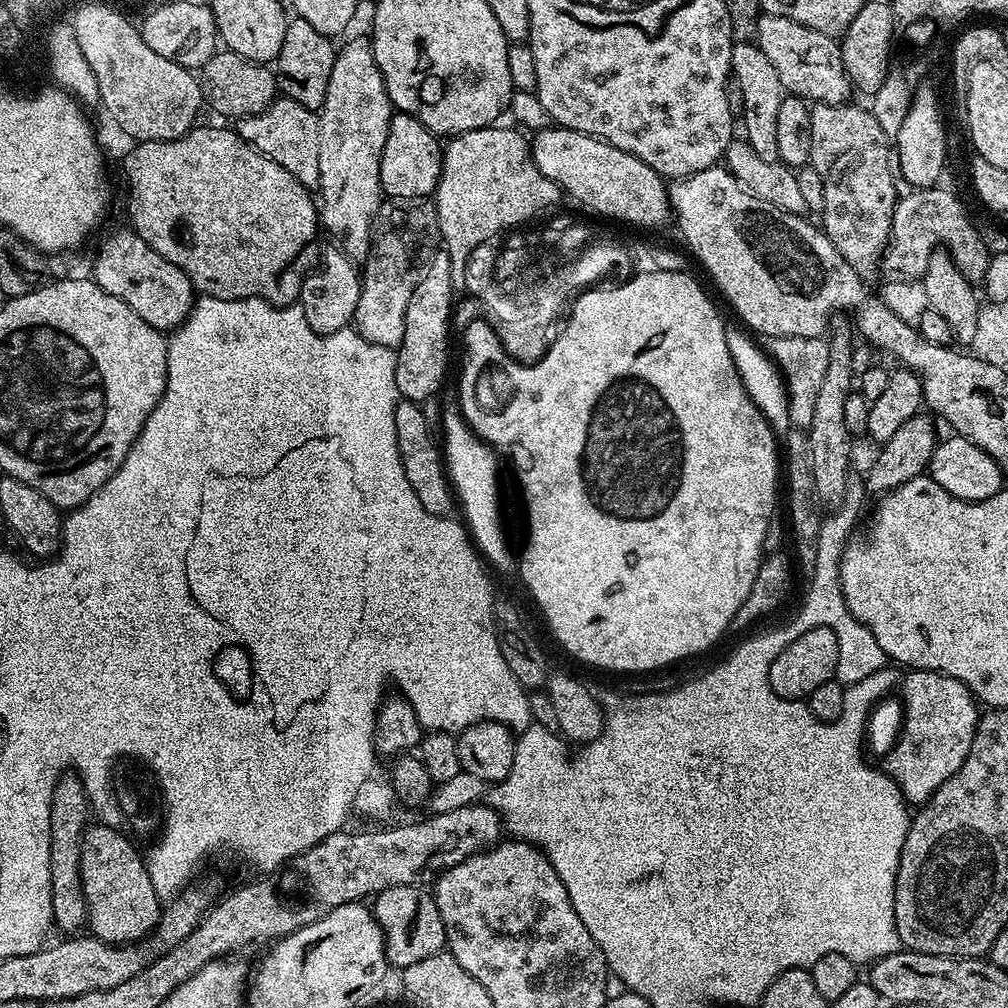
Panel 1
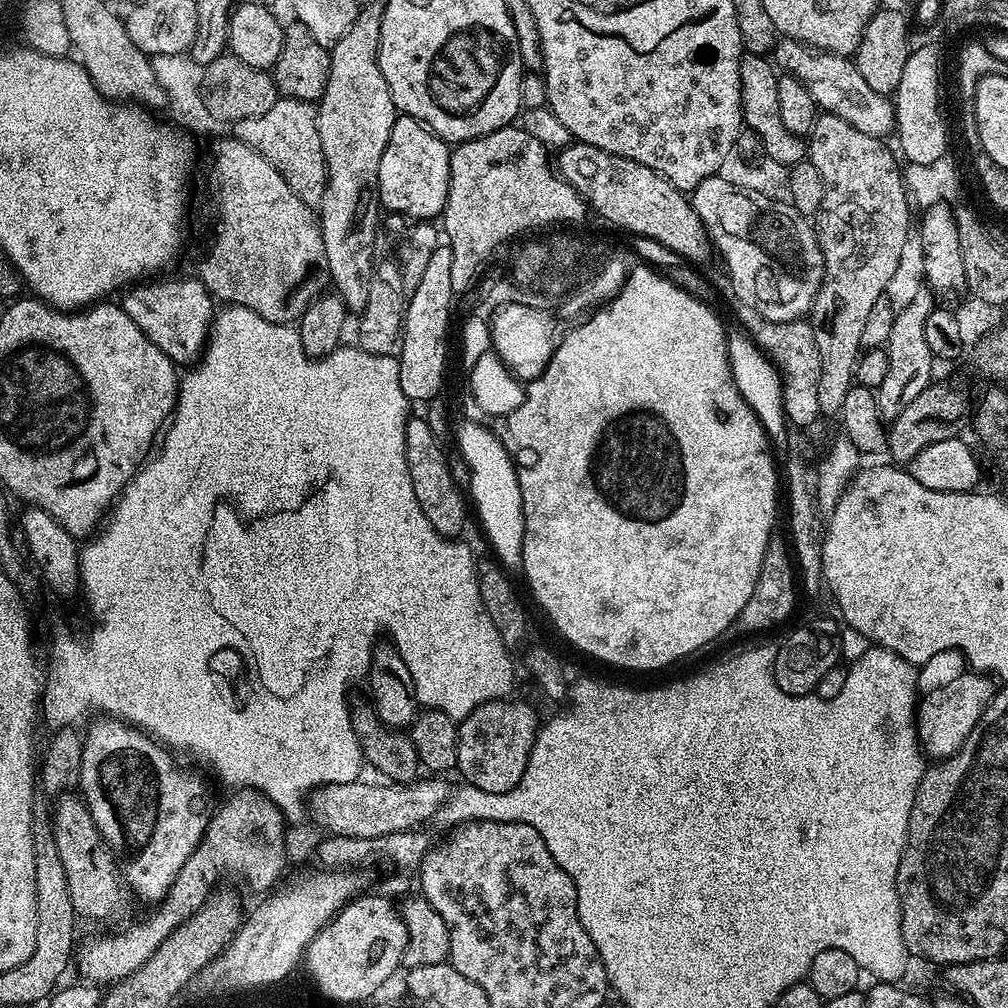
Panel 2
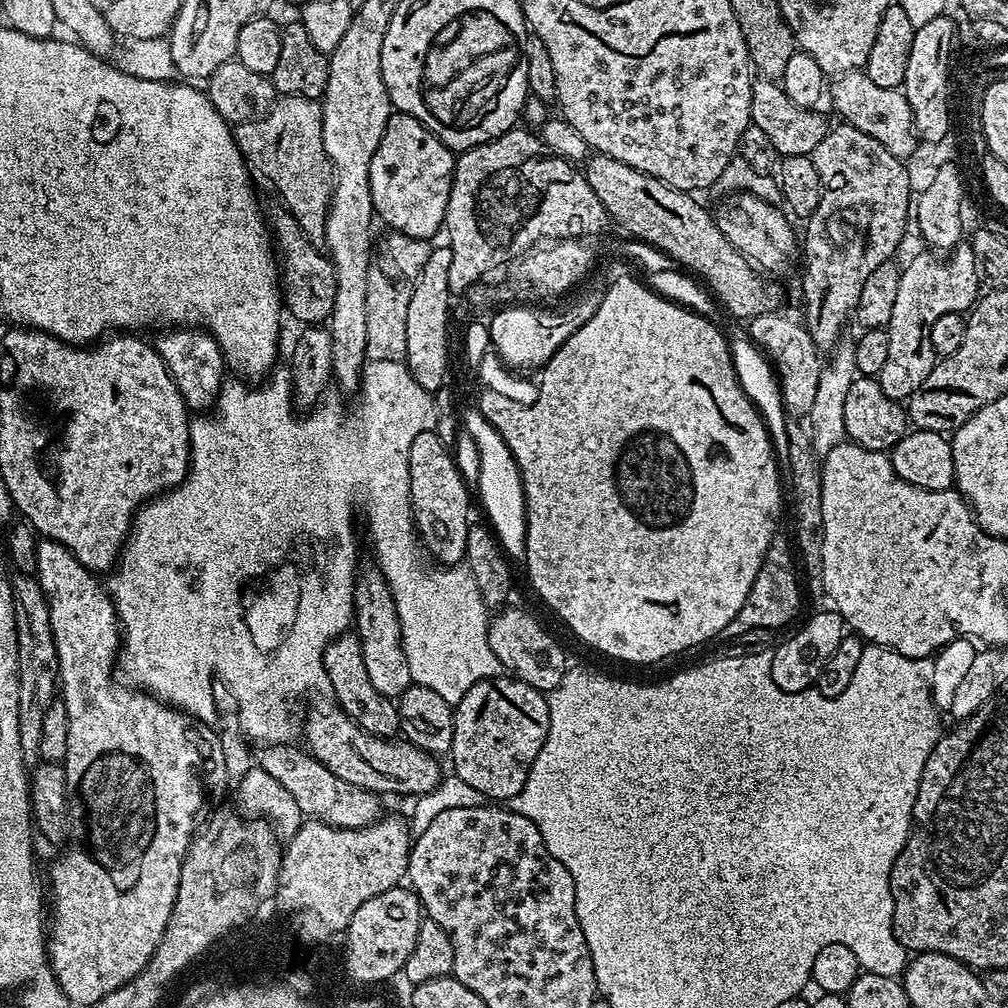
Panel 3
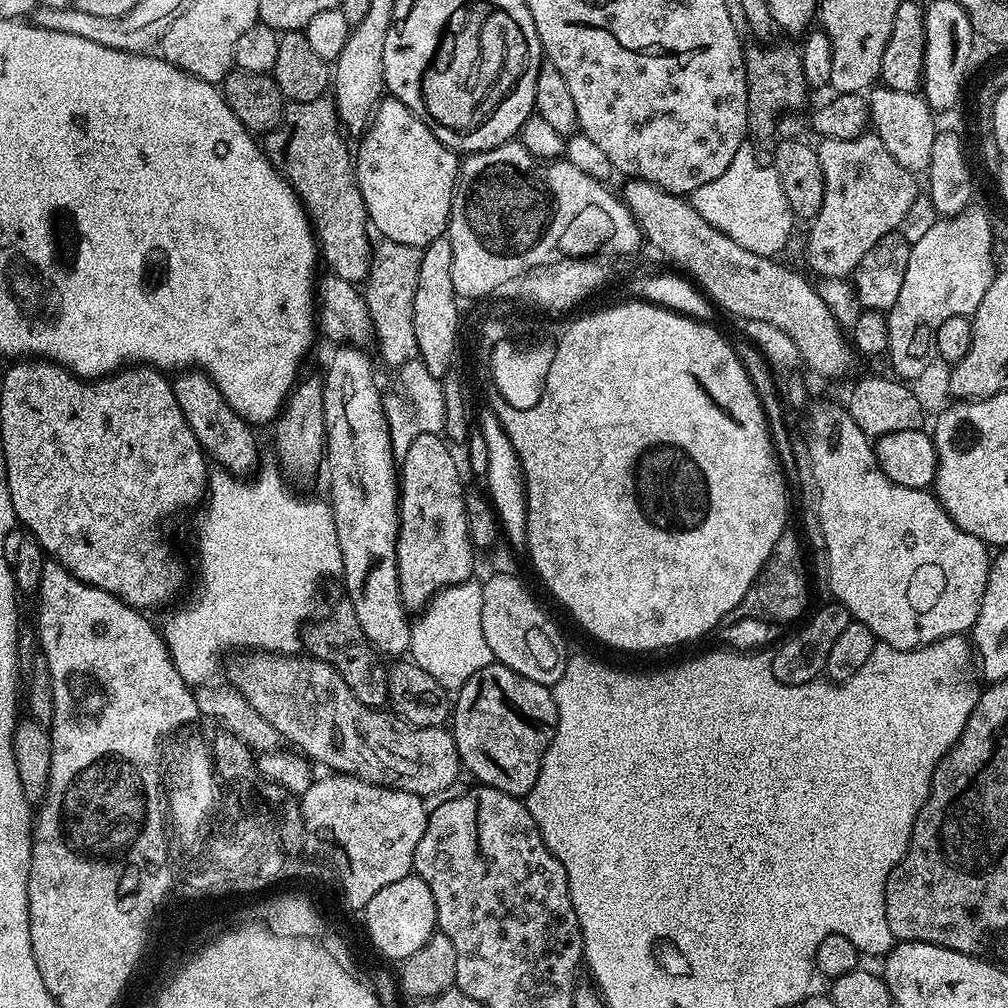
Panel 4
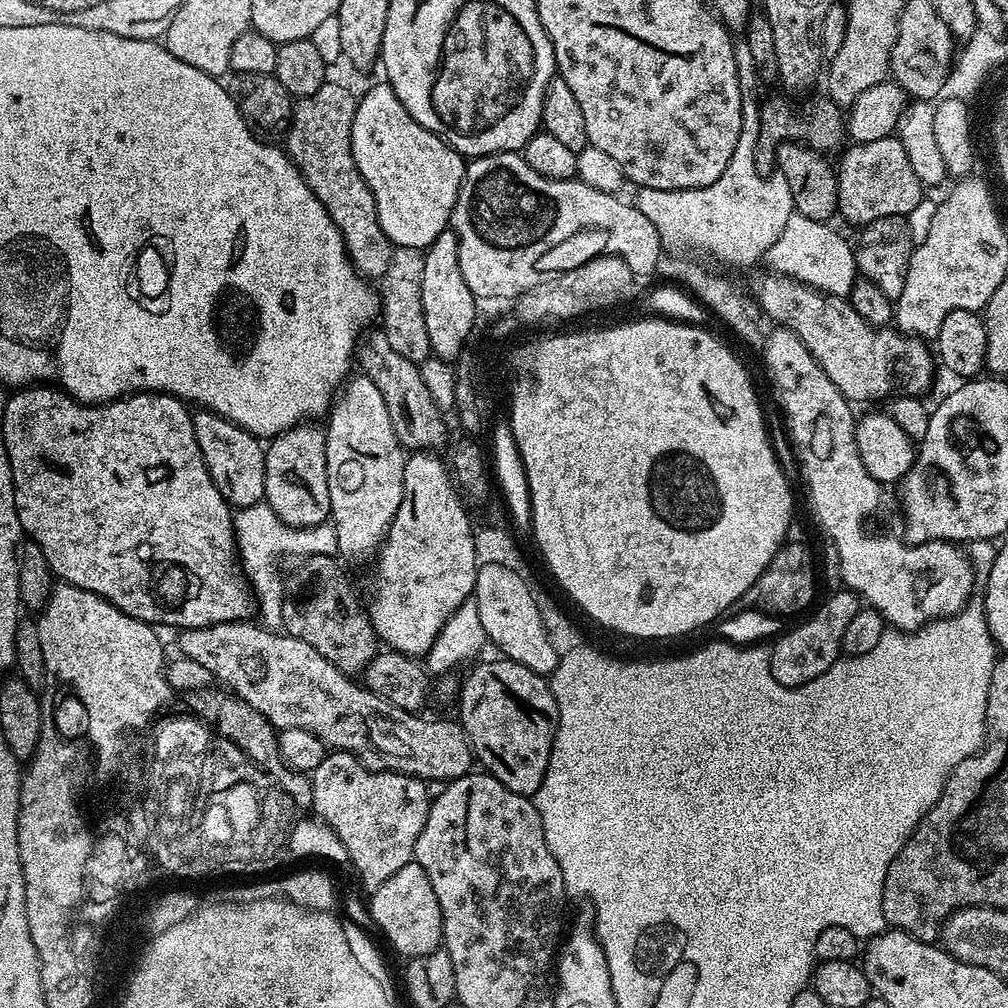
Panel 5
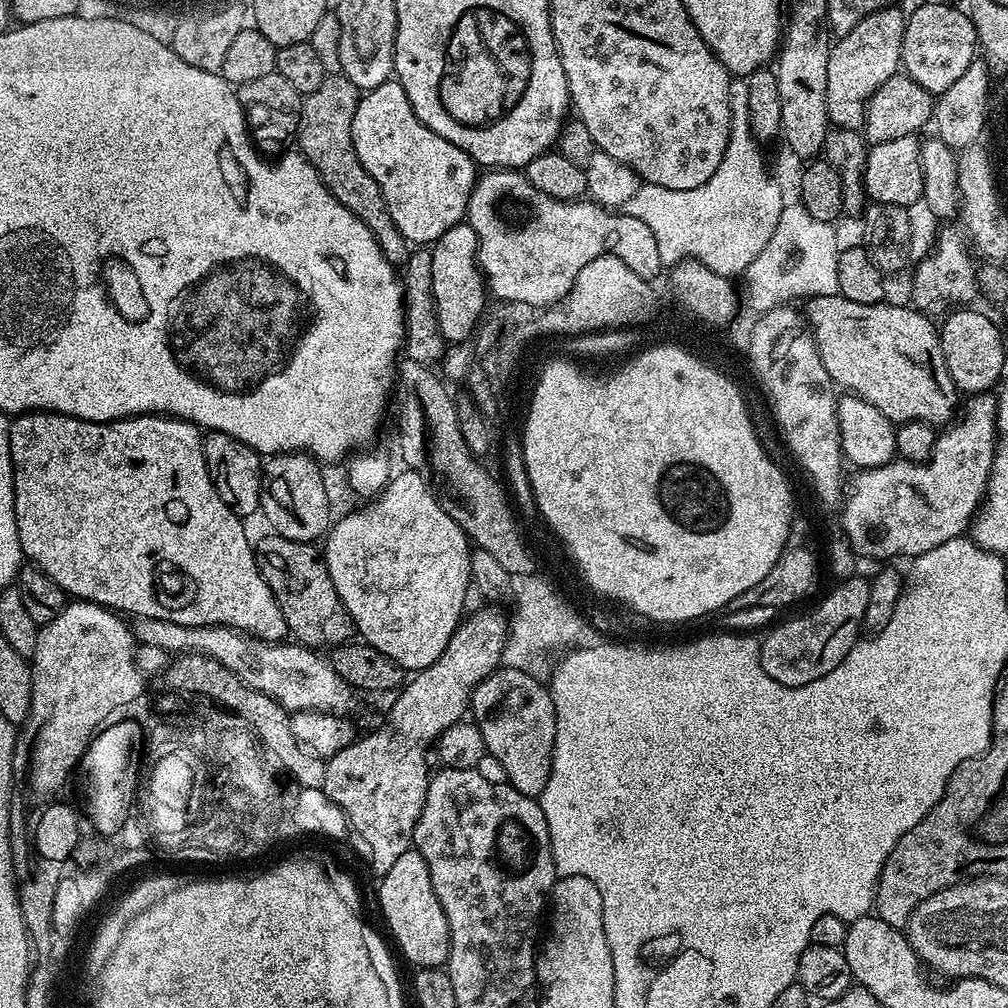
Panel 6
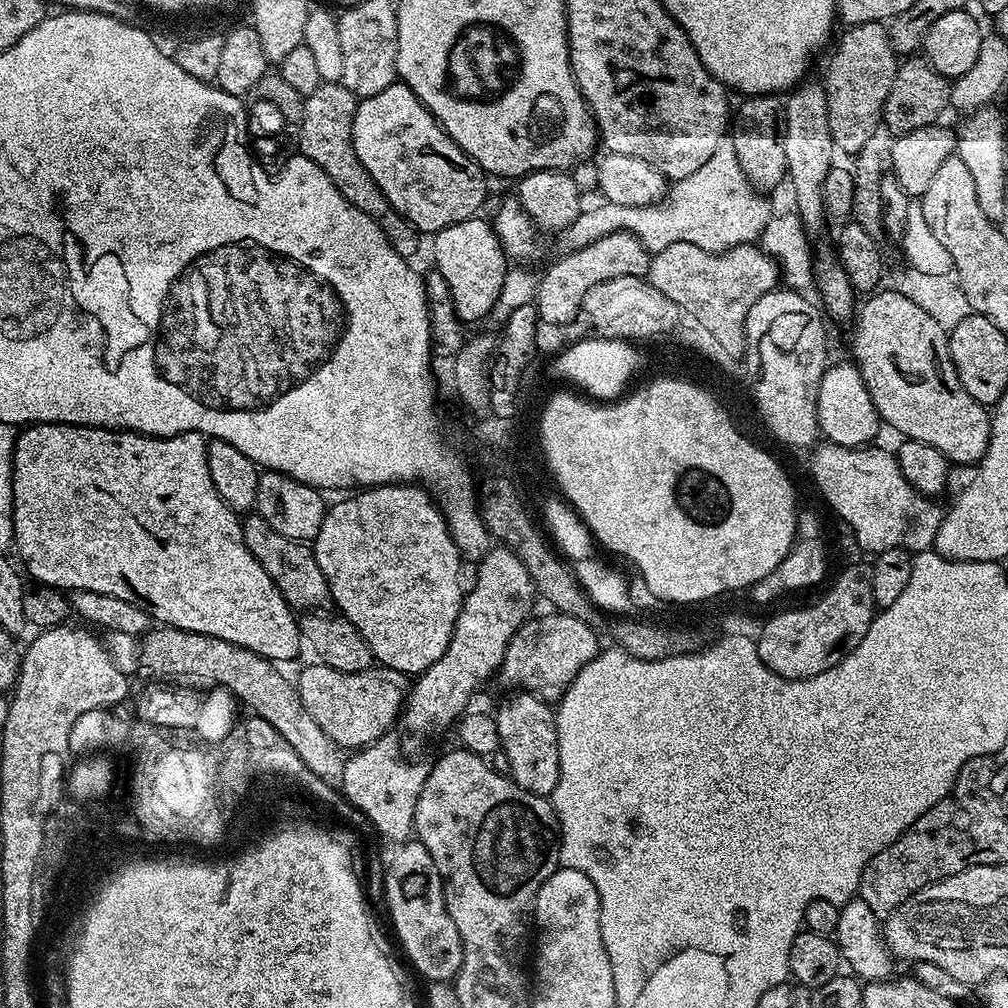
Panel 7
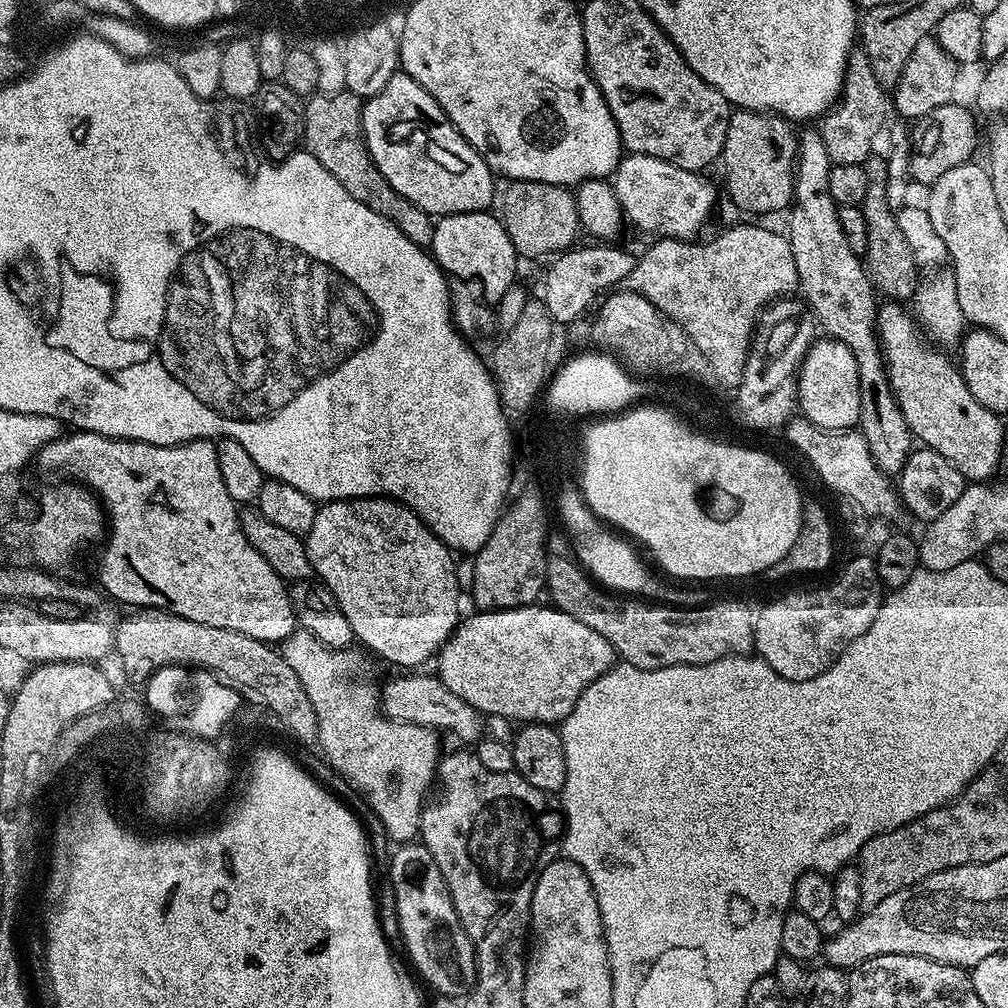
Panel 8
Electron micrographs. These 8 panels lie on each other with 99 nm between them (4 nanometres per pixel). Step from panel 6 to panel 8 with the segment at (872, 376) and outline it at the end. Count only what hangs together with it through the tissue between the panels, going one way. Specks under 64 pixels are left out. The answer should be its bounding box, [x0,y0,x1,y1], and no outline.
[876,302,1004,481]

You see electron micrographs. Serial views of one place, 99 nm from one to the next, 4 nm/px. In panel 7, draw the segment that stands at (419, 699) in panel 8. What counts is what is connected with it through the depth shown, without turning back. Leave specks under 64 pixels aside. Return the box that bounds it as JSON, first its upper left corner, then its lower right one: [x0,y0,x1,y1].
[298,662,410,750]

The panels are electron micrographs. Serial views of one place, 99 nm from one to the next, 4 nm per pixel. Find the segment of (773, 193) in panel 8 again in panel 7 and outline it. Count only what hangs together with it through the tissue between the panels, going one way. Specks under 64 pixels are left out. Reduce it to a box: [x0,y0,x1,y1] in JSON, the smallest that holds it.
[730,95,788,194]

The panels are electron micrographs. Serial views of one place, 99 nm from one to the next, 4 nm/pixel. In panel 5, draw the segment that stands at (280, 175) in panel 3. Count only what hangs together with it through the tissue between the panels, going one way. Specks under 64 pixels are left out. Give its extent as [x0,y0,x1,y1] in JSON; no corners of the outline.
[286,82,394,278]

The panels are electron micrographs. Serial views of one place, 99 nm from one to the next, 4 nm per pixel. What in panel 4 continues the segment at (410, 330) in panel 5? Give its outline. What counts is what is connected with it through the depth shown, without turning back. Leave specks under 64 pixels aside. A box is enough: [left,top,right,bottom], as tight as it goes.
[362,239,424,366]

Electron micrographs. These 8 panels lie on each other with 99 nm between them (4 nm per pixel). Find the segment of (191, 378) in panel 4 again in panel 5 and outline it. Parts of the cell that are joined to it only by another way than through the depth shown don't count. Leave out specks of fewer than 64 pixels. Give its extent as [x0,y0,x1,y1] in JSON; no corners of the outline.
[192,407,266,510]

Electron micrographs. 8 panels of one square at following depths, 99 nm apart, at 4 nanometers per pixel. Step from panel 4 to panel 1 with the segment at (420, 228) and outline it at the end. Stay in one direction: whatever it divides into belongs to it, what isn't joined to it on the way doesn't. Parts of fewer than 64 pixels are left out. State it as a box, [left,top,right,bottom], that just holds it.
[380,112,444,202]

